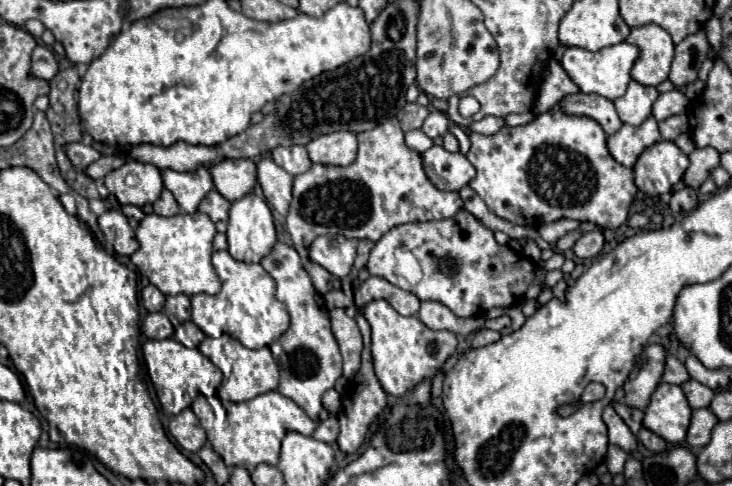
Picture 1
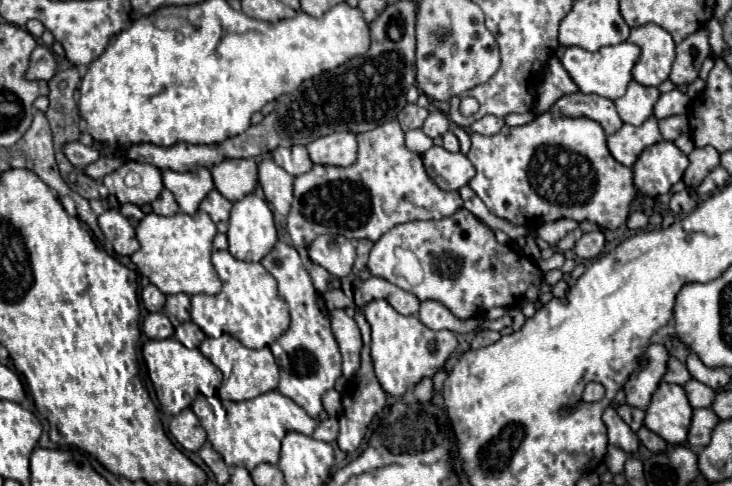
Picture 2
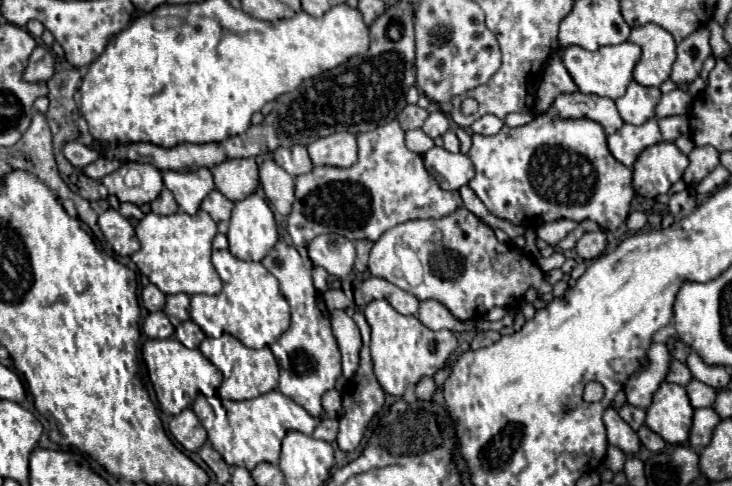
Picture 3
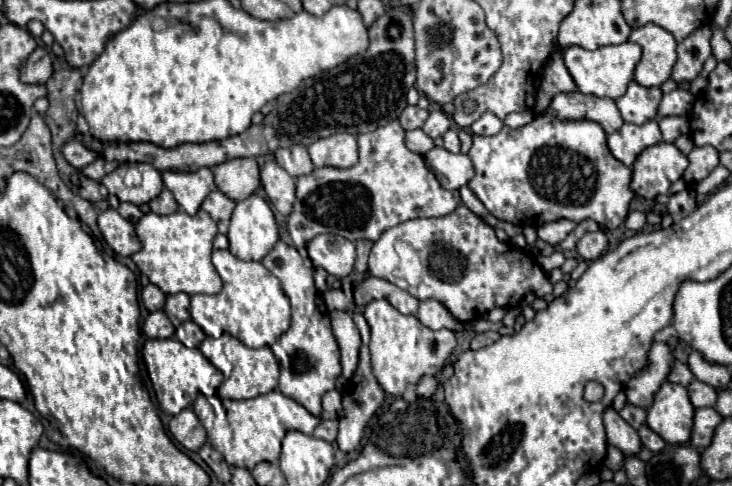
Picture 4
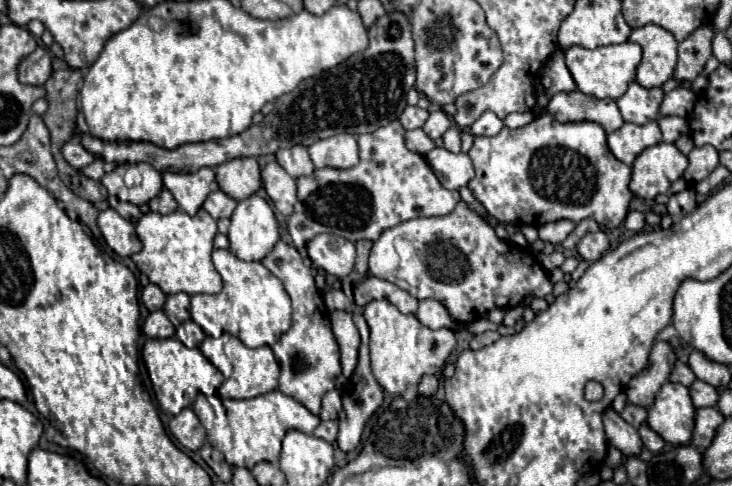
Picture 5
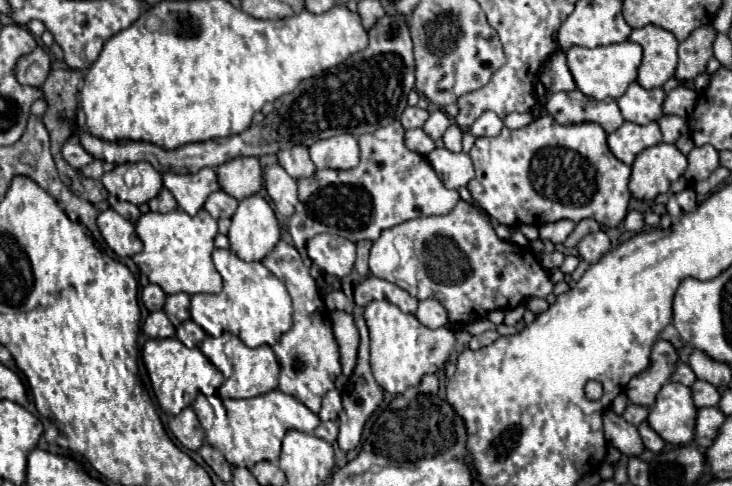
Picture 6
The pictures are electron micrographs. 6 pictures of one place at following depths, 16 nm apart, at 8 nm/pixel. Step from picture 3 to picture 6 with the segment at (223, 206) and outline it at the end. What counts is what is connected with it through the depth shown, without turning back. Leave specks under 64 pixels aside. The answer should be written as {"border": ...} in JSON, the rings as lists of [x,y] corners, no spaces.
{"border":[[[218,190],[212,196],[208,196],[208,200],[204,204],[204,210],[208,210],[216,220],[218,218],[232,218],[236,208],[238,208],[238,200],[228,196],[224,190]]]}

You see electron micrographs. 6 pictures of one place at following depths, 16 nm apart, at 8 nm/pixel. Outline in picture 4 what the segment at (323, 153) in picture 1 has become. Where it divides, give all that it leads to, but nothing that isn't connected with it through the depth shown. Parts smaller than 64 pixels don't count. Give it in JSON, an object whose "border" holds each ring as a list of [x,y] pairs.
{"border":[[[334,134],[322,140],[316,140],[308,146],[308,154],[316,168],[350,168],[358,162],[358,144],[352,134]]]}

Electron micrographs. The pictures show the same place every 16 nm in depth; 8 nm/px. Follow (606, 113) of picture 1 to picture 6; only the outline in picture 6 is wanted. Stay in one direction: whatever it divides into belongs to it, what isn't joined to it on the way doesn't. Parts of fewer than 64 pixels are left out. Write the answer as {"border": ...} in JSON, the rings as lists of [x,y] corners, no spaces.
{"border":[[[580,90],[548,94],[544,112],[550,114],[558,124],[596,122],[606,130],[606,134],[624,124],[624,118],[614,98],[604,98],[602,102],[596,102],[586,98]]]}

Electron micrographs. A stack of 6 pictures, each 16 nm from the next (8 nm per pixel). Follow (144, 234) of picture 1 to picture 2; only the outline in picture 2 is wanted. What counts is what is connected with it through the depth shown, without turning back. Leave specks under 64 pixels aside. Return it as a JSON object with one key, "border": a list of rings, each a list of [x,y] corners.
{"border":[[[150,212],[136,226],[140,250],[132,254],[132,262],[138,266],[140,274],[148,276],[164,294],[218,294],[222,282],[210,262],[216,232],[216,224],[206,212],[196,212],[192,216],[184,212],[178,212],[176,216],[158,216]]]}

